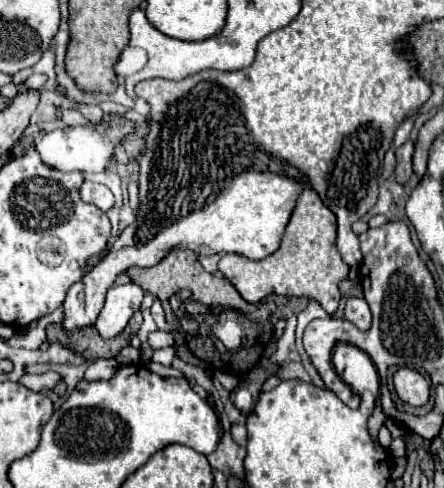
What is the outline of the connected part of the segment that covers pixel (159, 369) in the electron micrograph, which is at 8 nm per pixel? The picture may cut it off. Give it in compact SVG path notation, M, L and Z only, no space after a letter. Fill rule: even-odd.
M151 362L147 368L151 368L153 372L157 372L159 376L173 376L173 378L181 378L183 374L179 370L175 370L173 366L163 366L163 364L157 364L157 362Z

